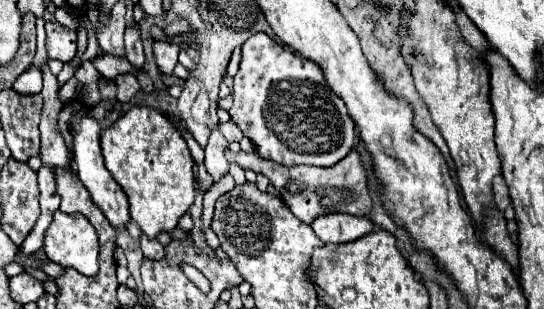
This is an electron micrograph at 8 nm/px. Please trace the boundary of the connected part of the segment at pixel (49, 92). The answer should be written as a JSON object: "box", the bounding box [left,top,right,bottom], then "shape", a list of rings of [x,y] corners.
{"box":[40,66,72,169],"shape":[[[44,66],[44,108],[42,108],[42,120],[40,120],[40,158],[50,165],[70,169],[72,154],[70,153],[64,138],[58,130],[58,114],[64,108],[64,104],[58,98],[58,82],[56,76],[50,72],[48,66]]]}

